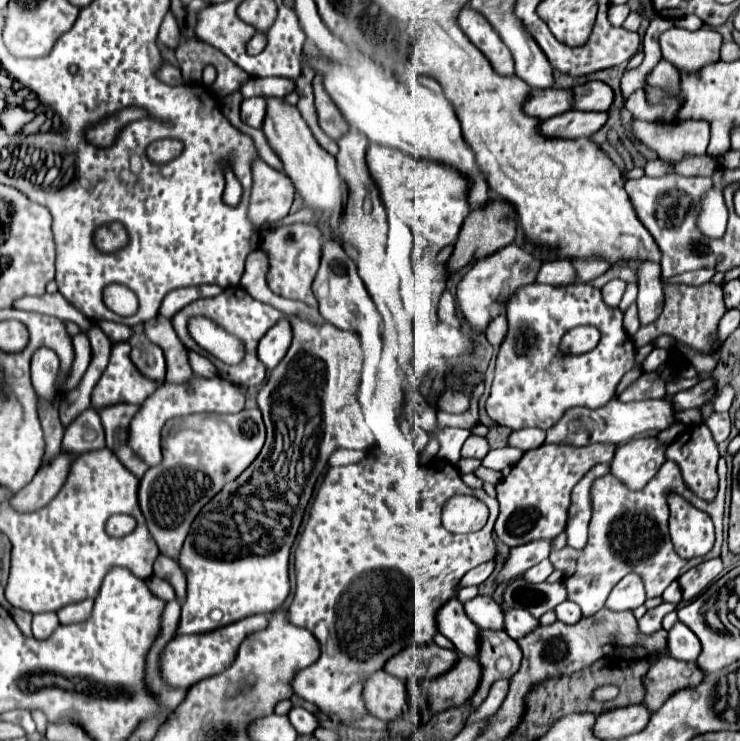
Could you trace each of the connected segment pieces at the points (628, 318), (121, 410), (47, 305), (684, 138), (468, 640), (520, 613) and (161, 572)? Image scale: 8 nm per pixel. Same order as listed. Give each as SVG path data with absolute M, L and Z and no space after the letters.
M633 306L625 312L625 330L627 330L627 334L631 336L631 334L635 334L637 330L639 330L639 318L637 318L637 312L633 312Z
M115 404L115 406L107 406L99 410L103 428L105 428L105 436L107 436L107 448L135 474L135 476L143 476L145 470L149 468L147 462L137 456L131 446L129 446L129 424L135 416L135 412L139 410L139 406L133 404Z
M55 292L55 294L43 294L43 296L23 296L23 298L15 300L11 308L39 312L39 314L47 314L47 316L55 316L55 314L59 314L57 310L63 304L67 304L65 298L59 292Z
M633 120L631 132L635 140L657 152L657 156L667 164L703 156L709 144L709 124L701 120L685 120L677 124Z
M457 598L447 600L447 604L441 606L441 610L437 612L437 628L465 656L477 654L479 628L469 620L469 616L465 616L463 604Z
M505 606L505 632L513 638L519 640L521 636L529 634L533 628L537 628L539 620L533 618L529 612L521 608L509 608Z
M159 556L155 560L155 576L167 580L175 588L177 600L183 604L183 600L185 600L185 576L183 576L179 564L173 558Z

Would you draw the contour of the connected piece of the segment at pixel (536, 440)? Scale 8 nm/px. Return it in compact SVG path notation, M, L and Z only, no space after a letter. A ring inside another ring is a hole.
M523 428L513 432L513 436L509 436L509 444L523 452L541 446L543 442L545 442L545 432L541 428Z

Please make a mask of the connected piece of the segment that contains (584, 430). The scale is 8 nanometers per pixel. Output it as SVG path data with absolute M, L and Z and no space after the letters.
M619 398L609 400L609 404L601 408L569 408L565 416L547 430L547 442L553 444L571 444L571 446L587 446L595 442L611 442L611 444L623 444L639 434L651 432L651 430L665 430L669 428L675 418L673 406L663 400L641 400L641 402L621 402Z

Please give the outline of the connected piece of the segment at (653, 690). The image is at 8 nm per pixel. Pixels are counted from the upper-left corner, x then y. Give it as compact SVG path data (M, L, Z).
M661 656L659 660L653 660L649 672L643 676L643 704L649 708L649 712L655 712L675 690L697 686L703 676L705 674L693 662L681 662L671 656Z

